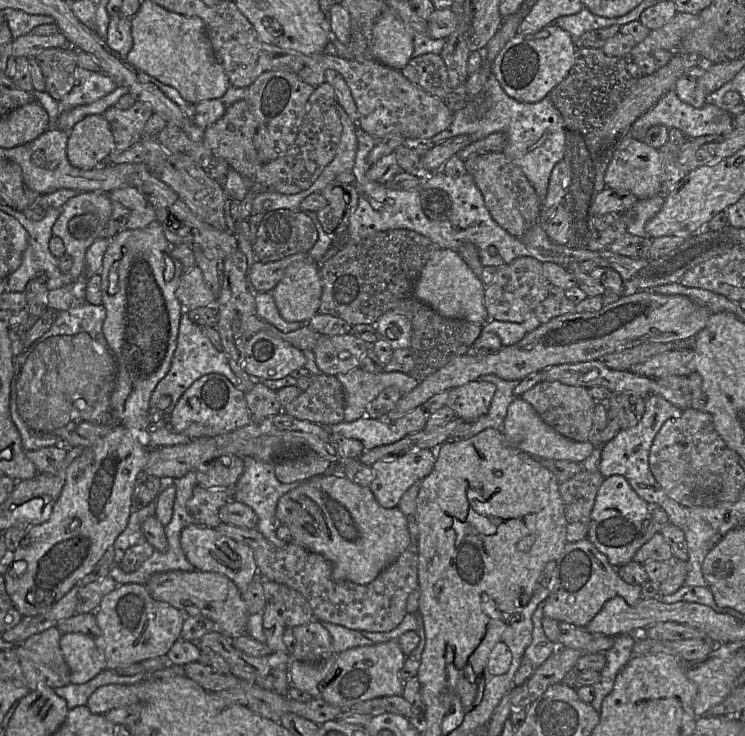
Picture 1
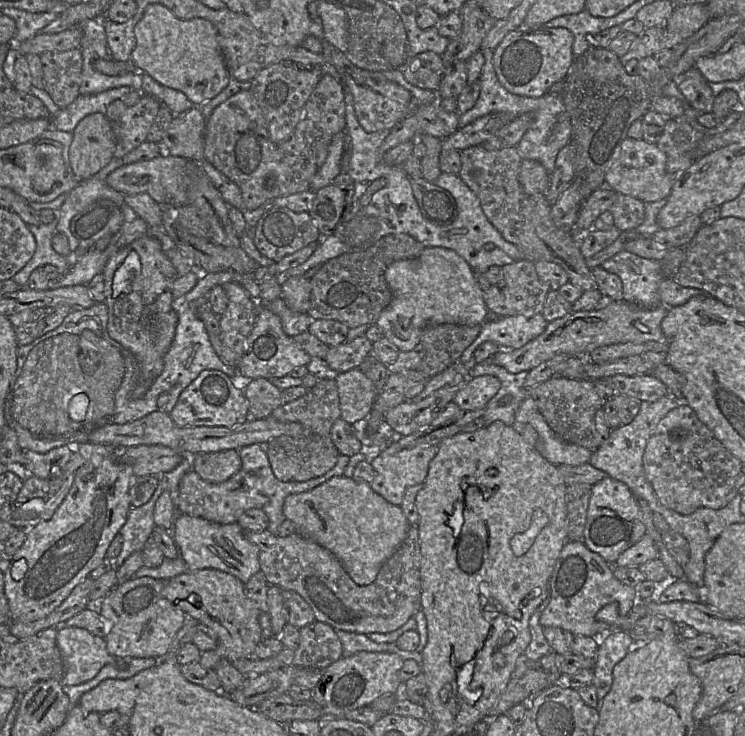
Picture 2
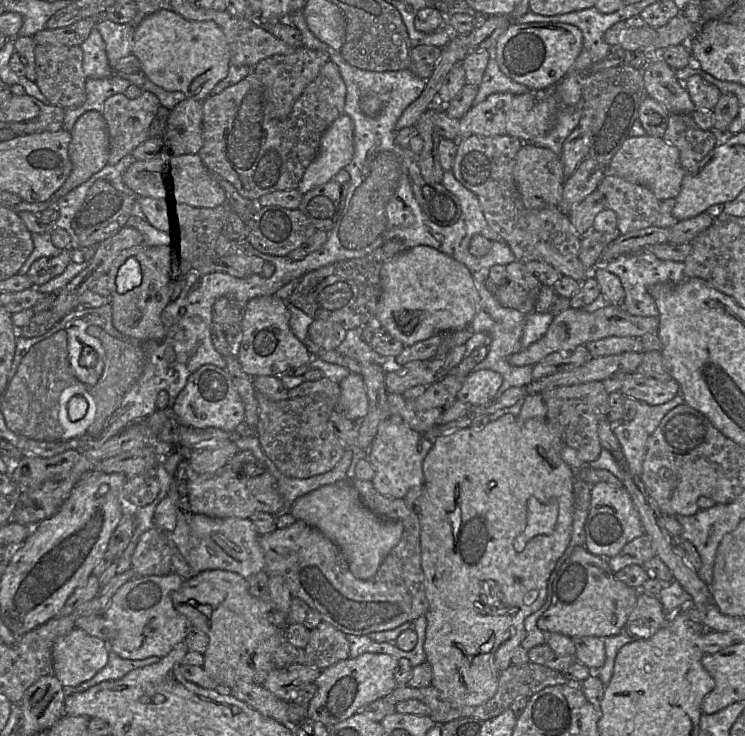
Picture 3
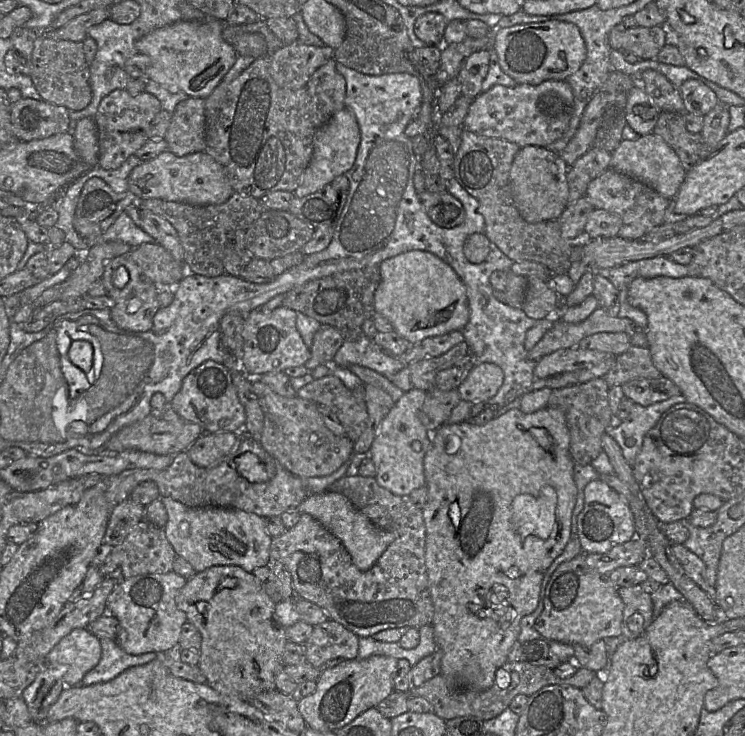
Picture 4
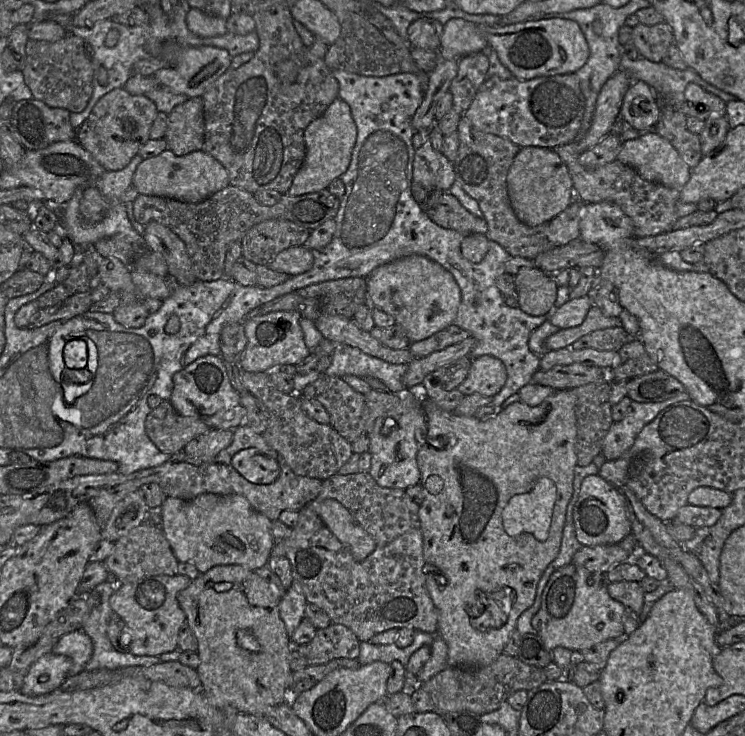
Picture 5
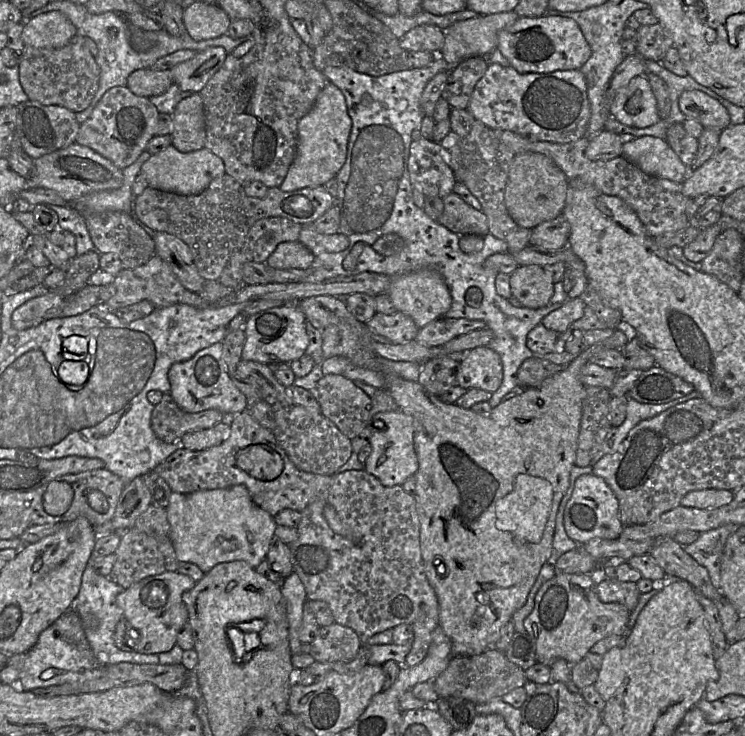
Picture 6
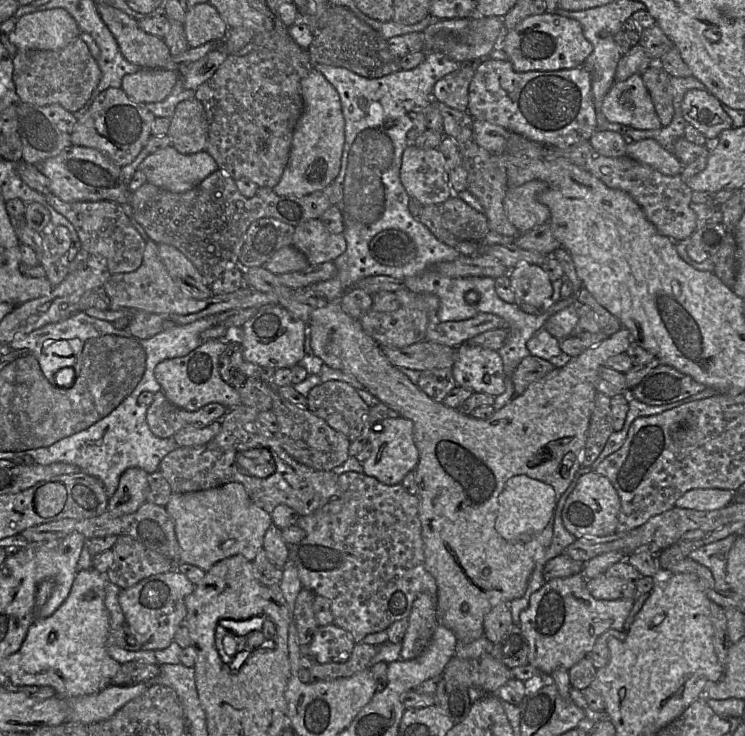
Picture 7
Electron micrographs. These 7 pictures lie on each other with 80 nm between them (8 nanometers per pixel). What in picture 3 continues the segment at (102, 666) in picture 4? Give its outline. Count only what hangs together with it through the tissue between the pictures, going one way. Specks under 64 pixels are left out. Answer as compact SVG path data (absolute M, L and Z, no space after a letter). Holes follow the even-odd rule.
M109 649L107 664L90 680L75 687L64 687L64 694L66 696L75 692L83 692L103 681L120 679L131 670L157 663L159 660L160 658L156 656L142 660L124 659Z

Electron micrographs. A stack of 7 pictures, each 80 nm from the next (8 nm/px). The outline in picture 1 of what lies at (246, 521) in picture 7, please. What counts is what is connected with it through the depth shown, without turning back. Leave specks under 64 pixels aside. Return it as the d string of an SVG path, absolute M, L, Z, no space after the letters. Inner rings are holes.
M191 524L181 532L181 547L195 570L215 572L228 577L243 593L257 574L257 564L252 549L224 536L215 528Z

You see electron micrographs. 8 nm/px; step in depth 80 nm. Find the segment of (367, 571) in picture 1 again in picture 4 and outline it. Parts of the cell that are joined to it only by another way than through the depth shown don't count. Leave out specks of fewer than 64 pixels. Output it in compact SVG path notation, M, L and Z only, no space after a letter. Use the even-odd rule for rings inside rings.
M324 491L310 494L297 508L300 514L309 514L336 536L345 546L352 561L360 571L367 571L378 561L387 547L395 540L395 534L377 528L341 493Z

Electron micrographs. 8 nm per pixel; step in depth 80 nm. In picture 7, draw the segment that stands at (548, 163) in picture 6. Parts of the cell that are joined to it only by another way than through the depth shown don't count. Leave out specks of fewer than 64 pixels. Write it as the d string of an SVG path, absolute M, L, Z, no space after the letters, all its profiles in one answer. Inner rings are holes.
M532 180L518 187L508 188L504 197L505 212L508 220L520 233L549 223L549 208L537 200L546 189L547 183L541 180Z

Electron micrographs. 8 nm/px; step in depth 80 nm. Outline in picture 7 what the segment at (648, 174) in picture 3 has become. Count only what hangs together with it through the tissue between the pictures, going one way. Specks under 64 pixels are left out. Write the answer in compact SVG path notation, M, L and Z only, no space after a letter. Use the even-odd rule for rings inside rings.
M650 138L628 144L626 155L668 176L680 175L684 167L674 153Z

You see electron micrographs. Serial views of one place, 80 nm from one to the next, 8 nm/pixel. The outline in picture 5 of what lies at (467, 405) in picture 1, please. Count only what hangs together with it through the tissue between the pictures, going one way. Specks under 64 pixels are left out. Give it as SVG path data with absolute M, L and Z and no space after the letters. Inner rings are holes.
M482 355L472 359L469 372L457 389L465 396L477 393L492 398L501 390L506 378L506 368L500 359Z

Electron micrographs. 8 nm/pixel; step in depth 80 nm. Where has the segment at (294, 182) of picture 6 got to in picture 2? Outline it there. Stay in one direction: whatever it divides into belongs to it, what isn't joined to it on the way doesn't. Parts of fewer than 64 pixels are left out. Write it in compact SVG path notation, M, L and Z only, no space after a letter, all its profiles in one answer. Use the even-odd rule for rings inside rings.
M345 131L339 132L333 137L329 145L327 158L311 181L311 190L317 191L333 183L334 179L341 173L341 161L346 141Z

